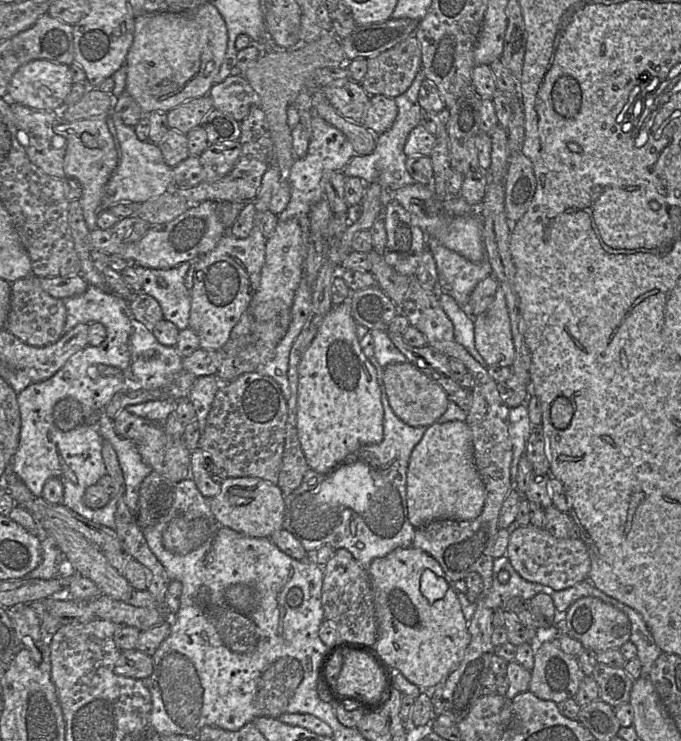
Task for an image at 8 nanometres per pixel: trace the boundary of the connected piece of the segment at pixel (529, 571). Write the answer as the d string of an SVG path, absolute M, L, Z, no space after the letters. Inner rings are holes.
M532 524L519 526L510 533L505 555L526 581L539 583L556 591L588 580L591 561L587 546L580 538L556 538L545 528Z

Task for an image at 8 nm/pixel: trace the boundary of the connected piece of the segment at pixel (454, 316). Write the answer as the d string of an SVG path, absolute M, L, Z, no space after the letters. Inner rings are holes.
M447 293L440 295L439 304L453 324L456 342L462 345L482 367L487 369L488 365L475 346L474 318L467 315Z

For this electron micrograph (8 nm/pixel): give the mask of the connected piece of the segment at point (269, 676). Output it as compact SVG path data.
M292 657L274 661L262 674L254 696L256 717L278 719L303 679L301 663Z

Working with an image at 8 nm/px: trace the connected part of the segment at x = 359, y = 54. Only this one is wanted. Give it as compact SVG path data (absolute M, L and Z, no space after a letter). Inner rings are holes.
M401 18L383 23L357 25L341 40L347 61L369 59L391 49L411 36L416 36L419 21Z

